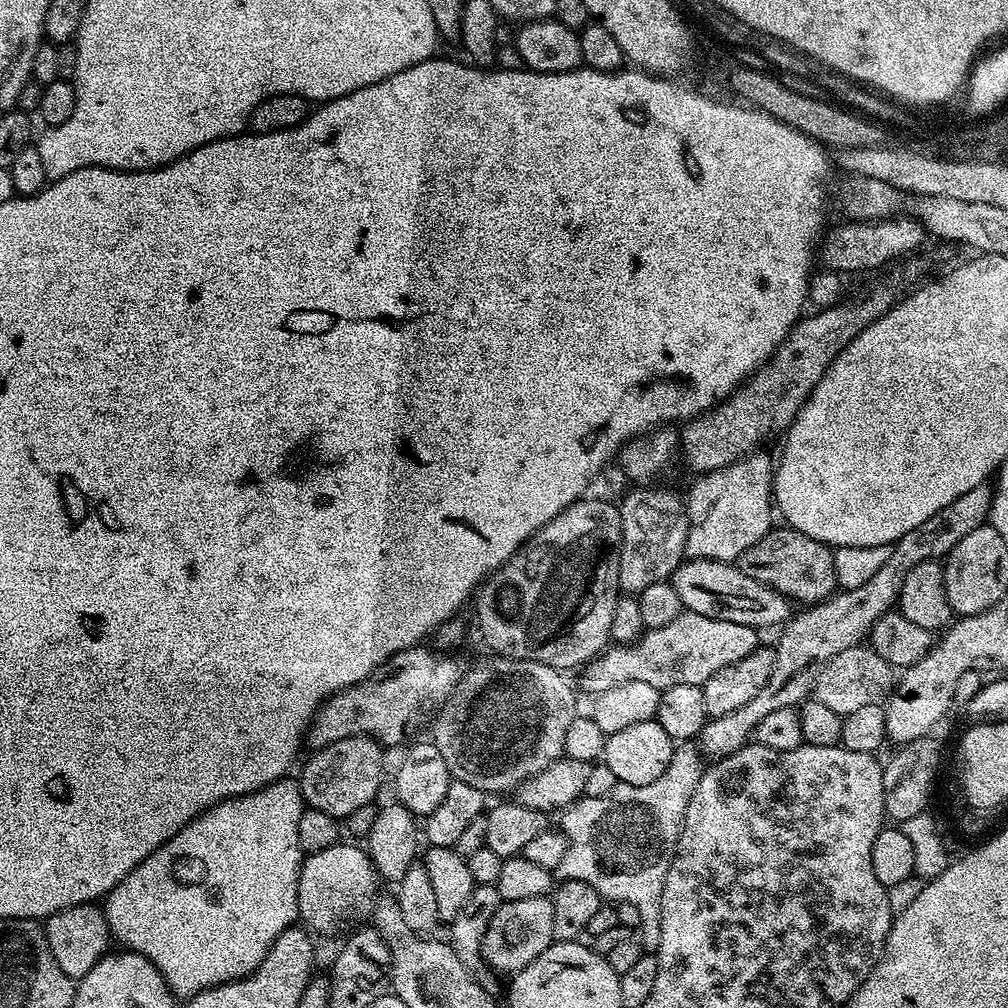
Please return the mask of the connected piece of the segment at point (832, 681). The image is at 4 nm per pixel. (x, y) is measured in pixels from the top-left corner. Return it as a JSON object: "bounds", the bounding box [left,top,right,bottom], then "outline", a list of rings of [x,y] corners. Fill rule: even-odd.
{"bounds":[814,646,893,717],"outline":[[[857,646],[850,650],[842,650],[842,654],[834,654],[834,658],[827,660],[814,676],[814,699],[842,717],[854,714],[854,710],[862,710],[862,706],[880,704],[893,688],[892,665],[878,658],[871,646]]]}

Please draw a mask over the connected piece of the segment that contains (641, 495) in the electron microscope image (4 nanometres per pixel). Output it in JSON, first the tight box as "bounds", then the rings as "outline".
{"bounds":[618,486,688,594],"outline":[[[636,486],[620,501],[620,525],[624,540],[620,544],[620,573],[618,582],[621,593],[639,594],[648,586],[667,581],[685,559],[684,547],[688,537],[688,513],[683,499],[660,488],[664,486]]]}

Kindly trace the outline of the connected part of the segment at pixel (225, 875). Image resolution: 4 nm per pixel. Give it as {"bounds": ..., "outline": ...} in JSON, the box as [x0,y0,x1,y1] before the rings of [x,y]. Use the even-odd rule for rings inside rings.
{"bounds":[102,778,306,998],"outline":[[[285,778],[275,780],[273,784],[267,784],[265,788],[259,788],[256,792],[251,792],[245,796],[234,796],[230,800],[224,800],[220,804],[201,812],[196,819],[192,820],[174,838],[170,838],[154,854],[150,854],[134,871],[126,878],[114,886],[103,901],[102,907],[104,916],[108,919],[108,930],[113,937],[121,940],[125,949],[139,952],[145,956],[154,967],[164,976],[164,981],[177,997],[187,998],[196,996],[199,992],[204,992],[207,988],[216,988],[220,984],[228,984],[232,980],[241,980],[244,976],[250,975],[261,962],[268,956],[268,951],[272,949],[274,931],[272,924],[279,926],[292,926],[297,923],[299,910],[298,902],[298,882],[301,863],[306,853],[300,848],[298,842],[298,818],[302,818],[306,805],[304,796],[300,793],[299,783],[295,779]]]}

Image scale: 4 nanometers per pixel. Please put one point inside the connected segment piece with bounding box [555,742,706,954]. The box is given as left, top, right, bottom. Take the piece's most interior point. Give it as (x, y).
(623, 843)

